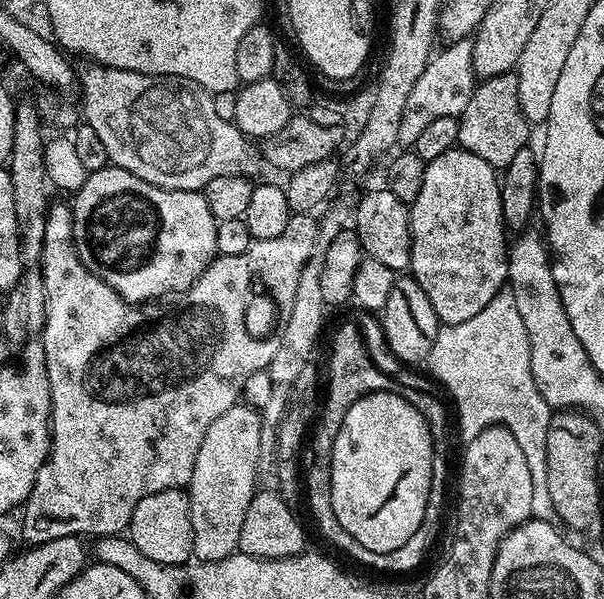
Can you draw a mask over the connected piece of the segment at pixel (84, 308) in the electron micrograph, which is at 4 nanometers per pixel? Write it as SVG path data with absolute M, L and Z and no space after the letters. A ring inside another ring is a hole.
M50 204L49 214L47 215L47 231L43 235L43 259L41 260L41 270L43 271L43 287L45 288L45 327L39 334L39 339L45 348L45 362L47 363L47 379L51 387L51 419L49 420L49 458L43 463L43 467L39 467L39 475L33 484L33 490L29 498L25 500L23 512L25 518L21 521L21 533L26 537L29 545L38 545L39 543L47 543L51 539L63 539L64 537L81 537L85 533L93 533L94 538L98 537L115 537L124 534L128 530L131 523L131 515L135 511L135 507L139 503L139 499L143 499L147 495L155 495L155 491L163 491L164 489L185 489L191 479L191 471L195 471L195 455L199 455L199 447L203 447L203 435L207 435L207 427L211 427L211 423L215 423L215 419L219 419L219 415L223 415L223 411L227 411L232 405L238 404L242 400L241 392L247 383L247 379L251 379L251 375L255 375L255 371L263 371L268 369L269 364L273 360L275 353L280 349L280 332L279 330L288 321L288 315L292 311L292 304L295 303L296 285L299 283L300 272L303 265L307 263L307 257L310 255L315 242L316 216L309 213L294 213L289 218L287 228L283 230L283 235L279 235L275 239L263 239L262 241L253 241L251 247L247 247L247 251L243 251L243 255L220 255L214 257L213 261L203 271L203 275L196 283L186 289L184 293L174 293L164 297L158 297L155 301L143 301L134 303L124 301L118 293L111 287L107 287L107 283L103 283L103 279L99 279L91 269L82 263L77 254L77 248L73 242L73 211L68 204L57 205Z

